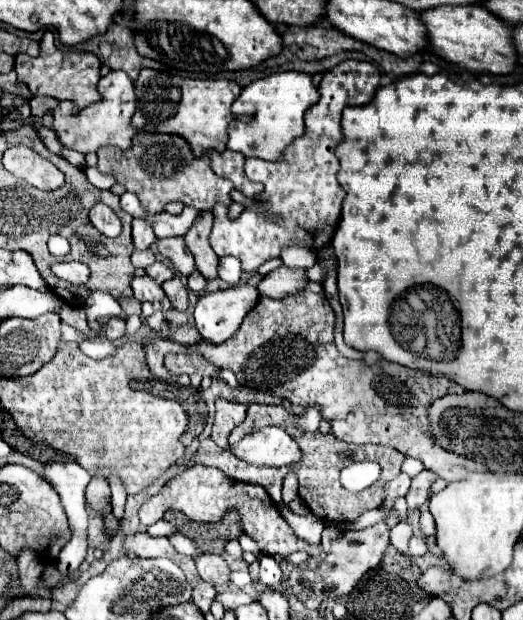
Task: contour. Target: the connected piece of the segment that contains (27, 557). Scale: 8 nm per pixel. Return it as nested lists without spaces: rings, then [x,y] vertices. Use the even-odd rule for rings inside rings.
[[[23,550],[17,556],[17,566],[19,566],[19,584],[25,596],[29,598],[49,598],[47,588],[39,588],[39,576],[43,572],[43,562],[37,560],[37,554],[33,550]]]

